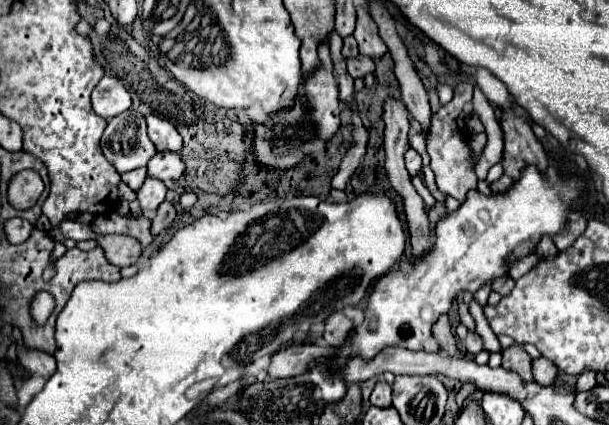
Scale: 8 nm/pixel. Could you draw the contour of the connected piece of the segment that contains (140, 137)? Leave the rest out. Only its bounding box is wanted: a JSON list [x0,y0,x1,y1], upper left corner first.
[100,110,156,174]

